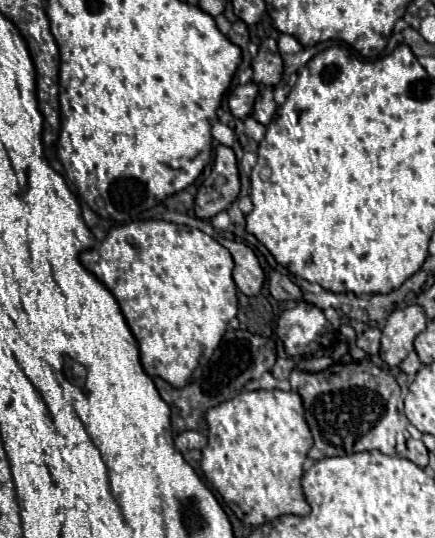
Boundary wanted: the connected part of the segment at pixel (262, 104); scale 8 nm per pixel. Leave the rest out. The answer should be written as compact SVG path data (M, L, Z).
M261 88L259 96L255 100L255 108L253 108L253 118L261 124L269 124L269 120L273 118L277 110L277 104L273 100L273 88Z

